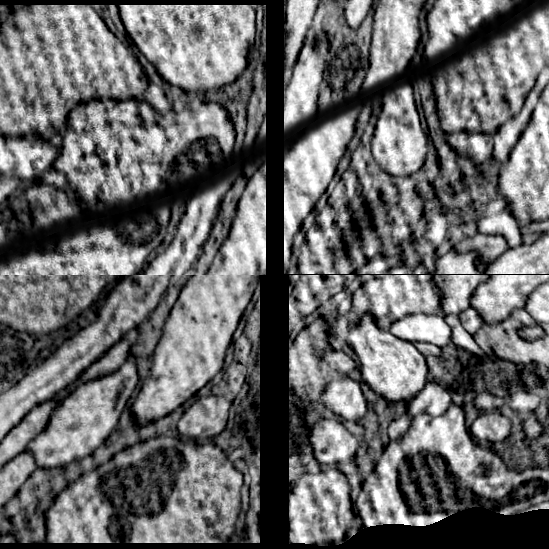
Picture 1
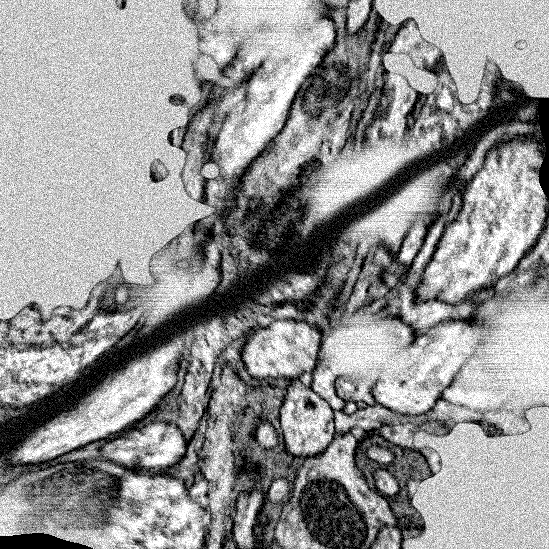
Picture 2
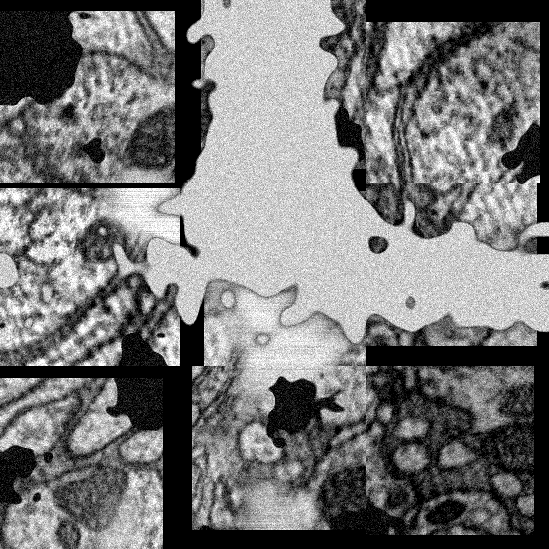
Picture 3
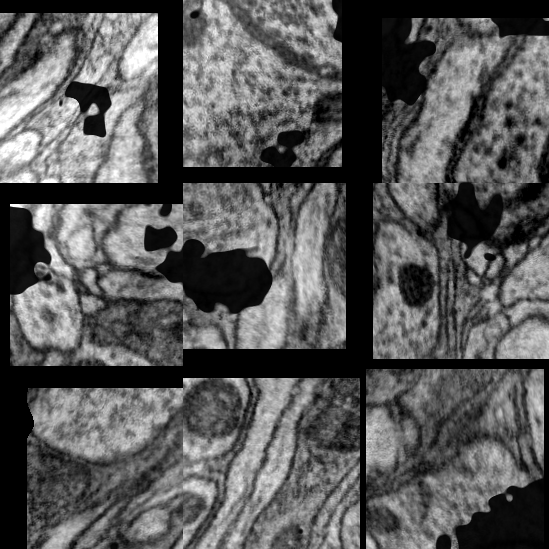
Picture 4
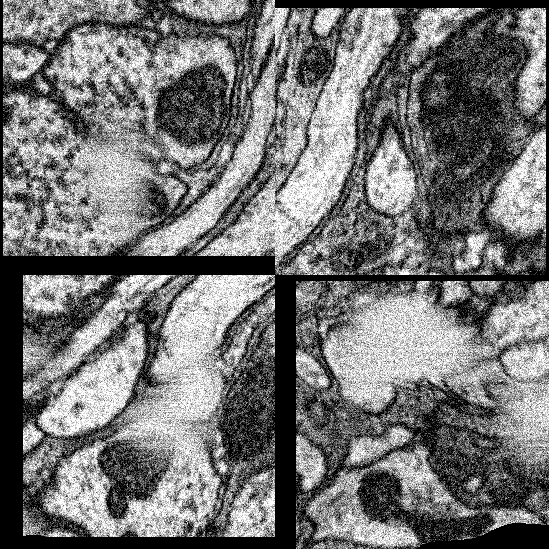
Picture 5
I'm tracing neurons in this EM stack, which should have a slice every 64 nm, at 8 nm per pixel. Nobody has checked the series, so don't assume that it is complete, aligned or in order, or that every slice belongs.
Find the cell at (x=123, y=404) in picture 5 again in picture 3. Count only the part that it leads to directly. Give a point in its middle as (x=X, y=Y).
(x=33, y=434)

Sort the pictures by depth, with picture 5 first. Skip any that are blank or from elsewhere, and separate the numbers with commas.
5, 1, 3, 2, 4

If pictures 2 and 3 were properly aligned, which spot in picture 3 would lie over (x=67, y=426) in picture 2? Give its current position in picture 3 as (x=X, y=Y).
(x=90, y=429)

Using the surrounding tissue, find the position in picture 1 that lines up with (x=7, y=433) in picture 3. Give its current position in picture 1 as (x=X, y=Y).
(x=55, y=425)

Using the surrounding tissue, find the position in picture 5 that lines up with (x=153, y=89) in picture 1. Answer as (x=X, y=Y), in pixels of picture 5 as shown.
(x=160, y=21)

